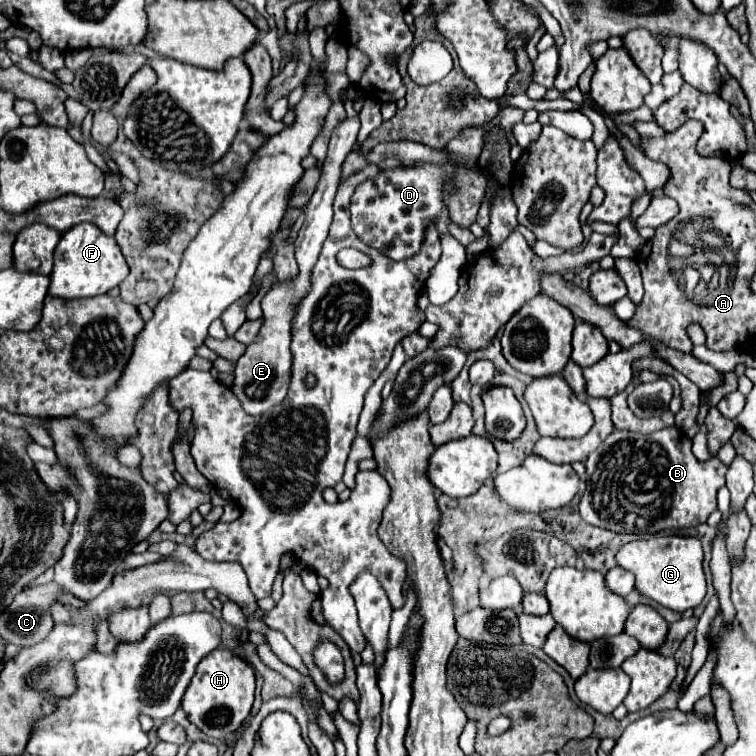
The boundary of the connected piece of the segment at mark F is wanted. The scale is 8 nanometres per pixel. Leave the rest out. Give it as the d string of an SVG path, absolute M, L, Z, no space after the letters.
M86 222L66 230L54 250L54 270L50 274L50 296L58 298L88 298L106 294L128 276L128 264L122 258L120 246L112 236L106 236L98 226Z

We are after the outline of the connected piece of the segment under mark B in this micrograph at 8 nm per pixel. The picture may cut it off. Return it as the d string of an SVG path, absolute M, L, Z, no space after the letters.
M676 426L672 428L662 428L654 434L636 434L636 432L620 432L614 430L586 460L586 474L584 474L584 482L586 482L586 490L584 496L580 500L580 516L594 526L612 530L612 532L626 532L626 534L658 534L662 530L678 530L678 528L690 528L690 526L698 526L704 524L708 520L708 516L716 510L716 494L718 490L724 486L724 476L726 476L726 464L720 462L720 458L710 458L706 462L700 462L698 458L694 458L692 450L690 450L690 438L678 430Z

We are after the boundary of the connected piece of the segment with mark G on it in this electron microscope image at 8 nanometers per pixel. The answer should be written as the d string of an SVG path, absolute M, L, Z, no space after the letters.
M652 536L624 544L616 560L622 568L634 572L640 594L674 612L688 612L696 608L706 594L706 578L702 570L702 544L692 536Z

